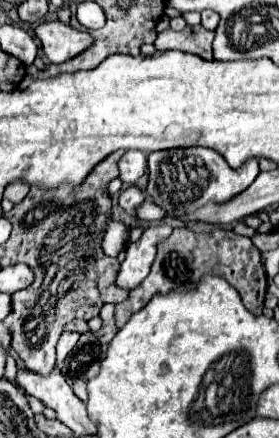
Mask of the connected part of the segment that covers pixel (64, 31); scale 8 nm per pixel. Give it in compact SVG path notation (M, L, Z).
M58 20L42 22L36 28L36 36L42 42L44 54L54 64L62 64L82 54L86 48L90 48L90 44L94 44L94 38L88 32L74 30L72 26L62 24Z

